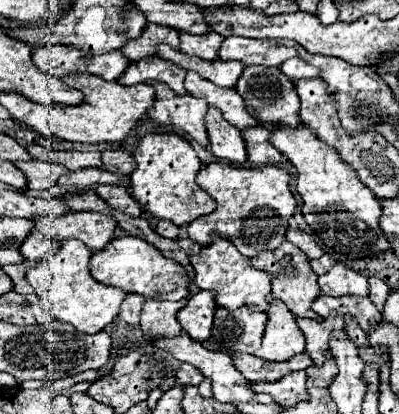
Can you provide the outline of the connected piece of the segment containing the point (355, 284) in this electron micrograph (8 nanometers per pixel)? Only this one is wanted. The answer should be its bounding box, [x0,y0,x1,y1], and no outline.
[318,264,368,296]

